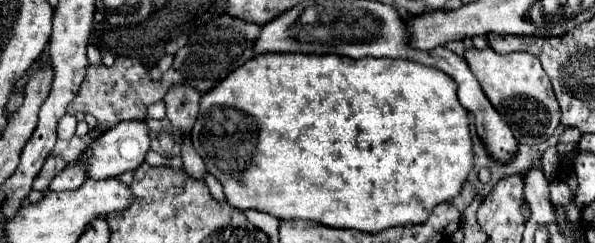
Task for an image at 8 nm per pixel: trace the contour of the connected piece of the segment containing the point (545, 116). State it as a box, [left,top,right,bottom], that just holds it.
[464,48,560,144]

